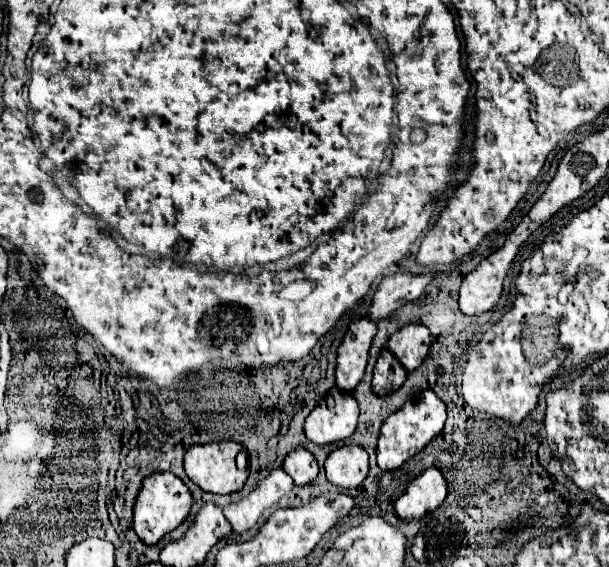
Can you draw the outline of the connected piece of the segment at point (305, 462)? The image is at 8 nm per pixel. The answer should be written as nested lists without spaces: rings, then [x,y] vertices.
[[[297,446],[293,452],[285,456],[283,470],[295,480],[297,486],[305,486],[317,478],[319,466],[315,456],[305,446]]]

